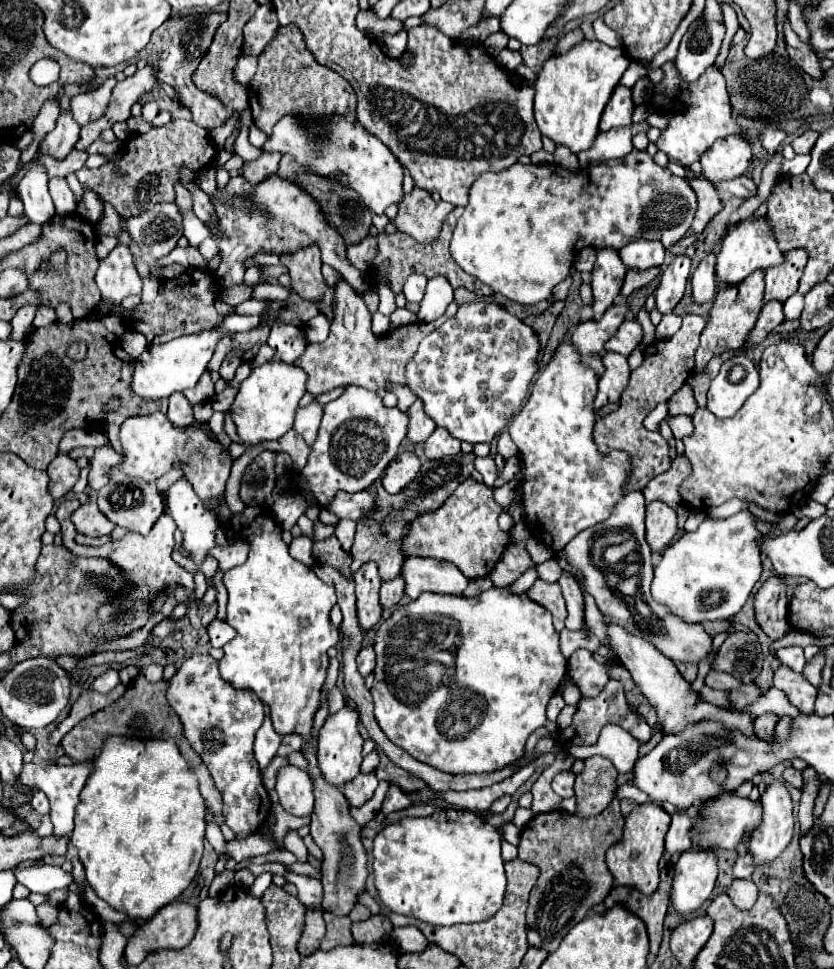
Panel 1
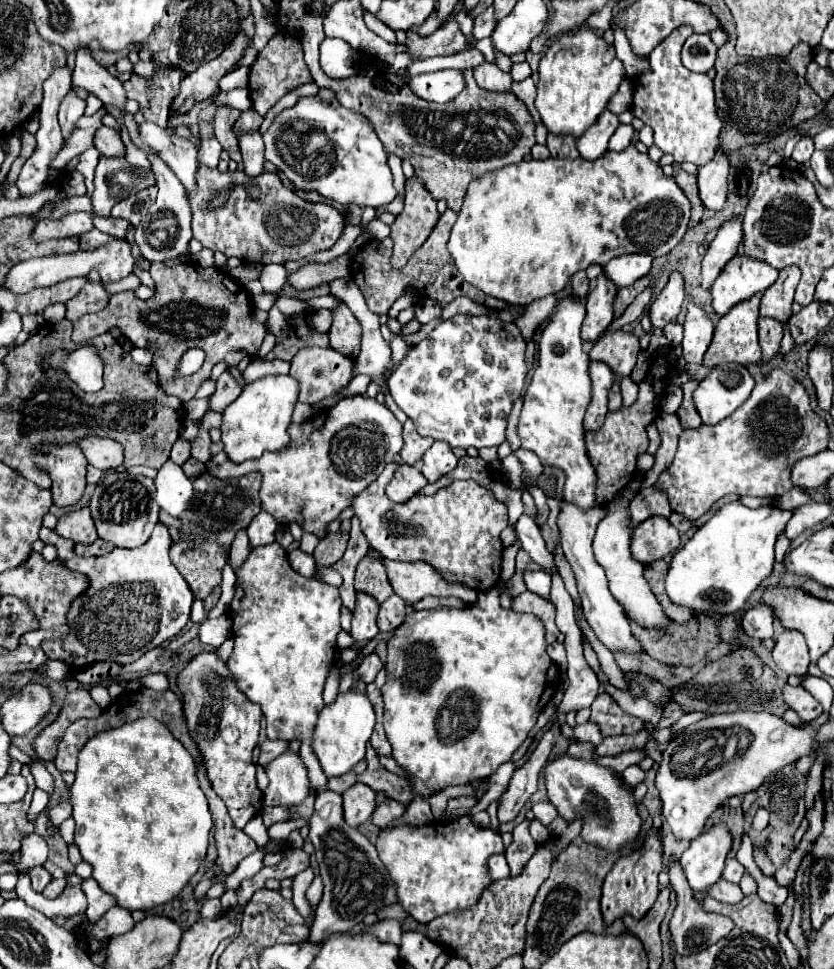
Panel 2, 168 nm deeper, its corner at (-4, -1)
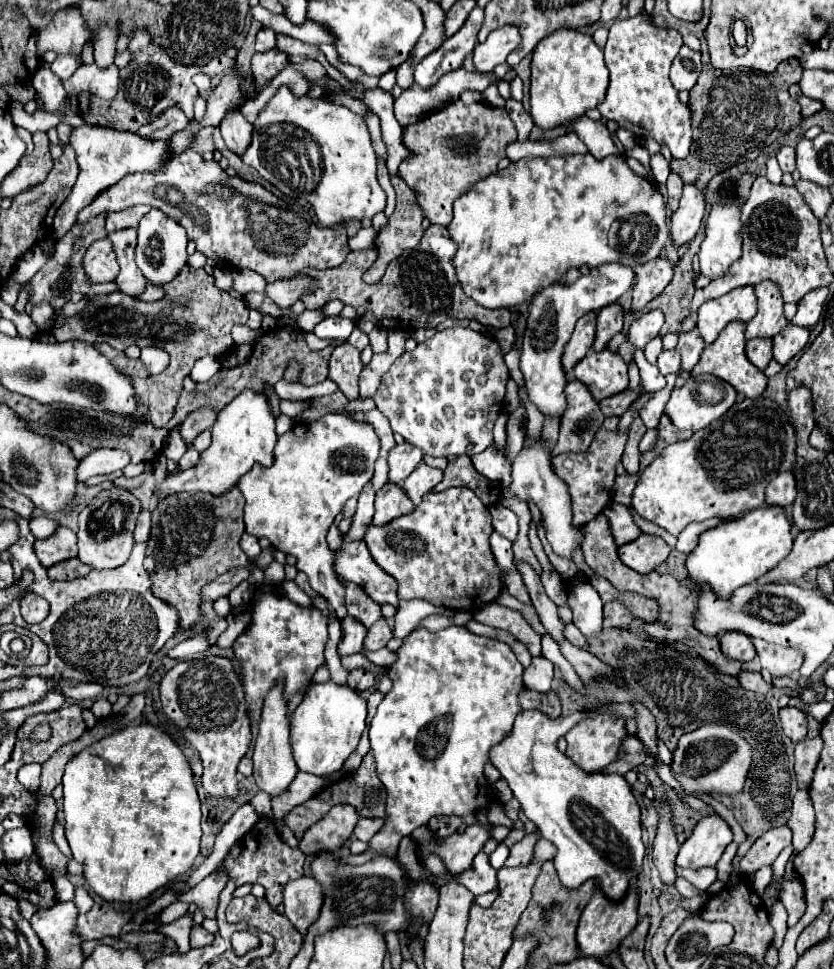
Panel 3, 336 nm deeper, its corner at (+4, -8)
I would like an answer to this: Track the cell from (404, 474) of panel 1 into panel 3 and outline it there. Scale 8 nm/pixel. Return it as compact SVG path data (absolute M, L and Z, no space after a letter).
M385 484L381 490L377 490L377 498L375 498L375 516L373 516L373 524L375 526L385 526L391 520L411 514L415 510L413 502L405 496L405 492L401 492L399 486L395 484Z

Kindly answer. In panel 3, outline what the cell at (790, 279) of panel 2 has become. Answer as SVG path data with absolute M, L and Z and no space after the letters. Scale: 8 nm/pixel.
M767 280L767 282L755 284L755 296L757 296L757 314L747 324L745 338L747 340L773 338L787 326L787 320L783 316L781 292L777 292L777 288L773 288L773 284L769 284Z

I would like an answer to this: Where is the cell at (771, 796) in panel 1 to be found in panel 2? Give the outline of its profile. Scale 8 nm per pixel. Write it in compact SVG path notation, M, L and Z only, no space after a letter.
M733 857L733 859L727 859L725 861L725 871L723 871L723 879L731 881L731 883L739 883L741 877L745 875L745 867Z

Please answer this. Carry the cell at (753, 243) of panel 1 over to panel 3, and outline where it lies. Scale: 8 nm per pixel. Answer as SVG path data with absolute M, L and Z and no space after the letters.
M735 288L729 296L705 302L697 312L697 330L705 346L709 346L729 322L749 322L755 310L757 300L753 300L753 288Z

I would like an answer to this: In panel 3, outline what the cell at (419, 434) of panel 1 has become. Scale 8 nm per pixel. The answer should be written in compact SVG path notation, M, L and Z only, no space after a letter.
M397 444L389 452L389 482L401 486L403 480L421 464L423 452L409 444Z

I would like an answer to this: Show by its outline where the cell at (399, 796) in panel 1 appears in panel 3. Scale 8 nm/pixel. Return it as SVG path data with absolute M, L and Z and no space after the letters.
M361 818L359 822L357 822L357 826L355 826L355 830L353 830L353 834L355 834L355 838L357 840L361 840L361 842L369 842L371 838L373 838L373 834L381 828L381 818Z

